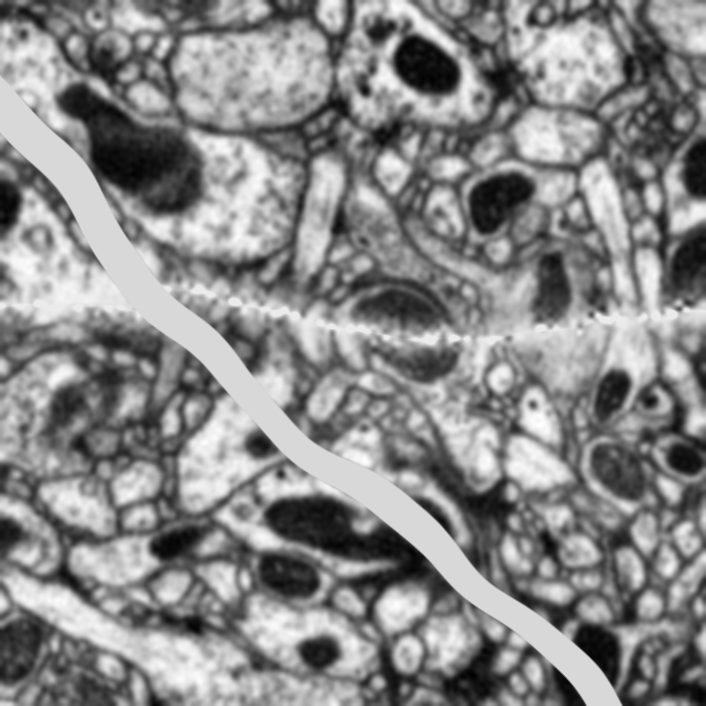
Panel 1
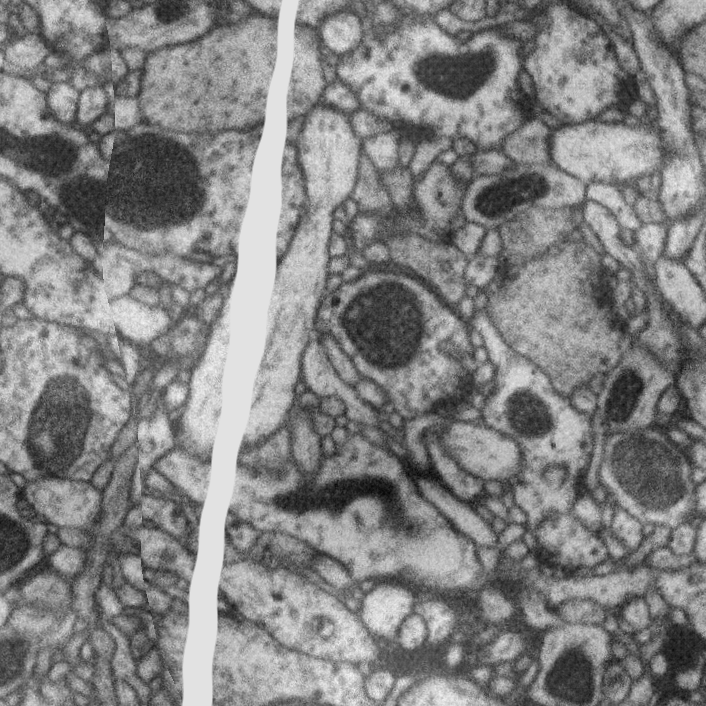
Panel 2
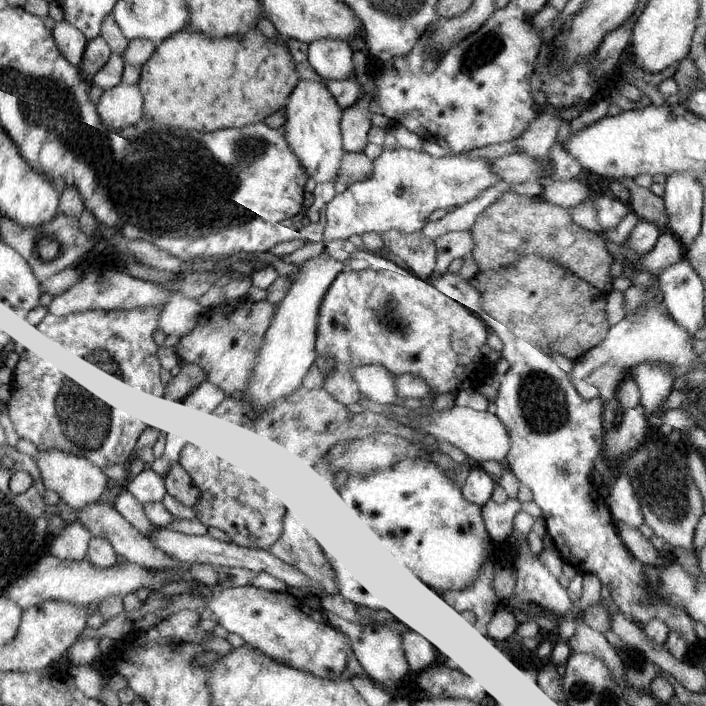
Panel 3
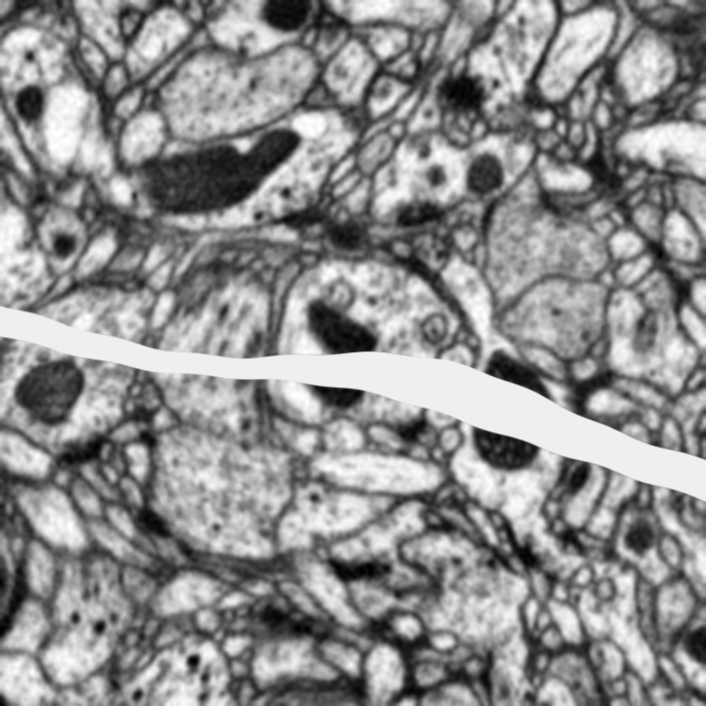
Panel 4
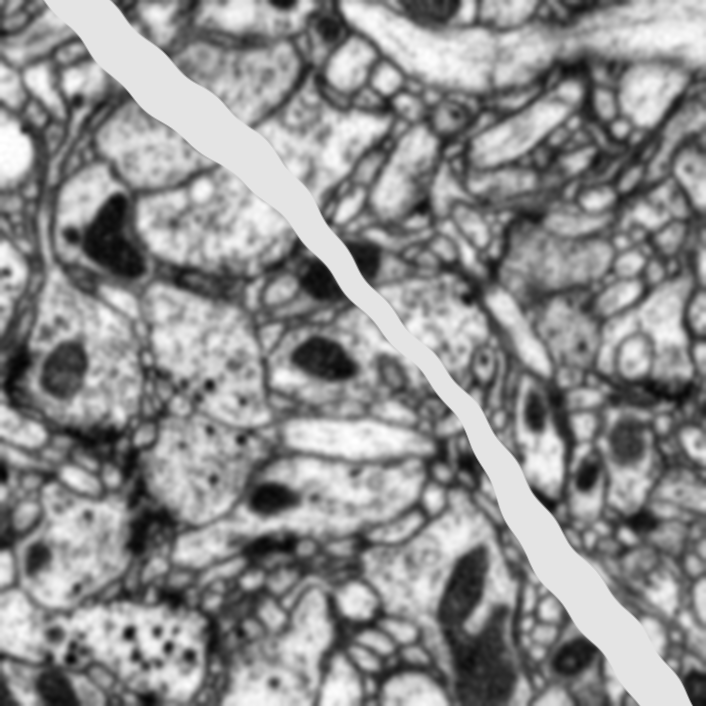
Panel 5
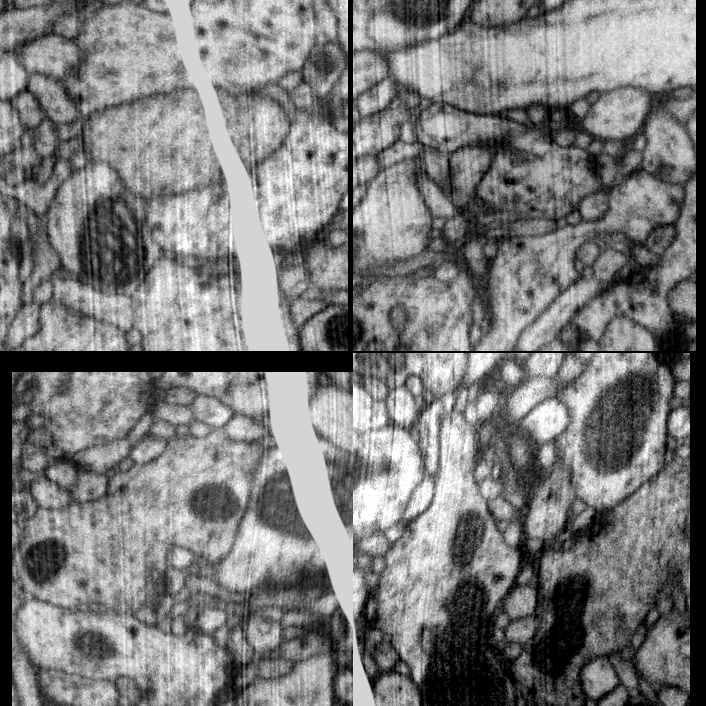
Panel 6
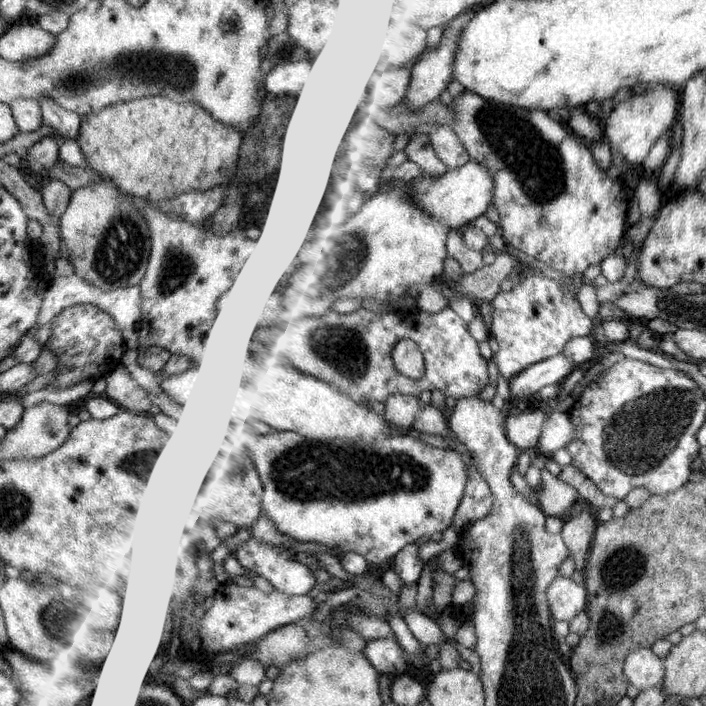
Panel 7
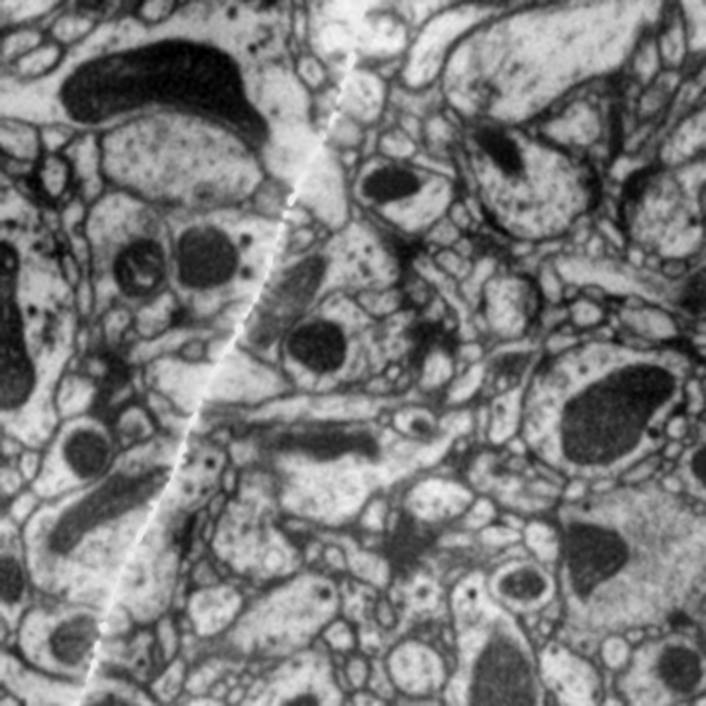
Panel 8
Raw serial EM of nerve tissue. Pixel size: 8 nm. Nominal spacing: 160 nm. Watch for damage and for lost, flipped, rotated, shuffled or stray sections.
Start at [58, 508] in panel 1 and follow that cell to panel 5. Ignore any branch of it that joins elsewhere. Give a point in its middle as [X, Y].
[2, 419]

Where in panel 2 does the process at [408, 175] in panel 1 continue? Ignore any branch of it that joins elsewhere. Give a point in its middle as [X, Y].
[383, 149]

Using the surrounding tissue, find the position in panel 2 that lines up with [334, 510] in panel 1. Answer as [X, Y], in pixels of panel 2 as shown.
[338, 493]

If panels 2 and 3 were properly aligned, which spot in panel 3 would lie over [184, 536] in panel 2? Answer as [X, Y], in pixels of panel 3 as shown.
[199, 566]

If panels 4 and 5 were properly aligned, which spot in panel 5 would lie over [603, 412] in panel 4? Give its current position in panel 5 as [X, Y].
[606, 430]

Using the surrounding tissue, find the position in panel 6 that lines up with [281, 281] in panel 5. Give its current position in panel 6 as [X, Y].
[309, 261]

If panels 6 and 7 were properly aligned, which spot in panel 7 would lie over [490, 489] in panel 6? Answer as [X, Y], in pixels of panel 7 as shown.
[534, 489]

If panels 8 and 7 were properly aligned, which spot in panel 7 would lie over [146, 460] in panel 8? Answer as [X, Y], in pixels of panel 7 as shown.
[107, 435]

